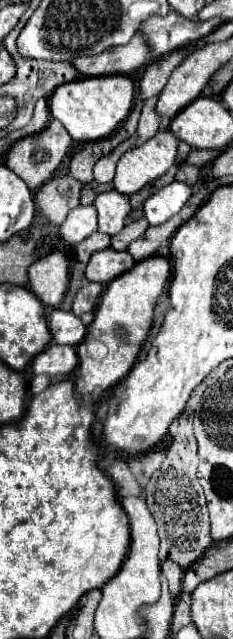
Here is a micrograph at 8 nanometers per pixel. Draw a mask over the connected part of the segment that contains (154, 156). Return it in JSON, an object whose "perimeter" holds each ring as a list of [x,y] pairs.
{"perimeter":[[[169,130],[157,132],[145,144],[127,150],[117,162],[115,190],[121,194],[139,192],[145,184],[161,178],[177,158],[177,138]]]}

